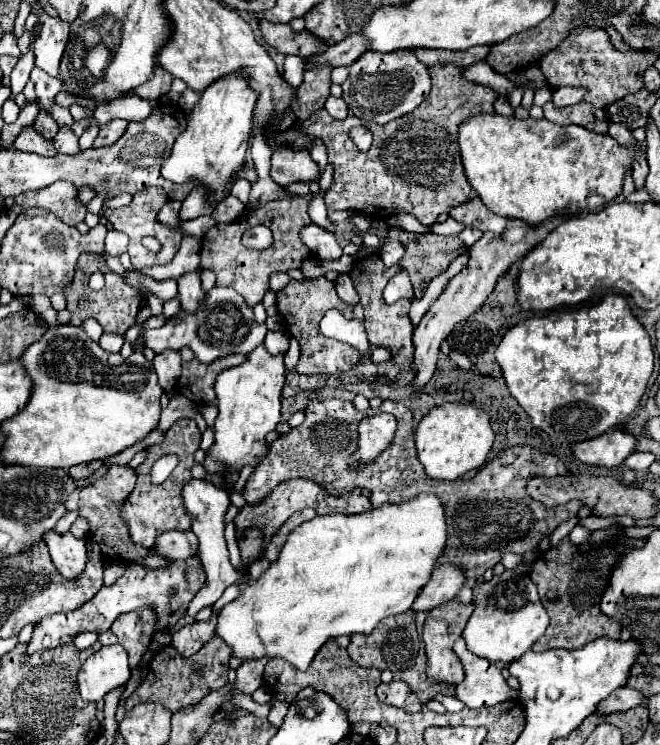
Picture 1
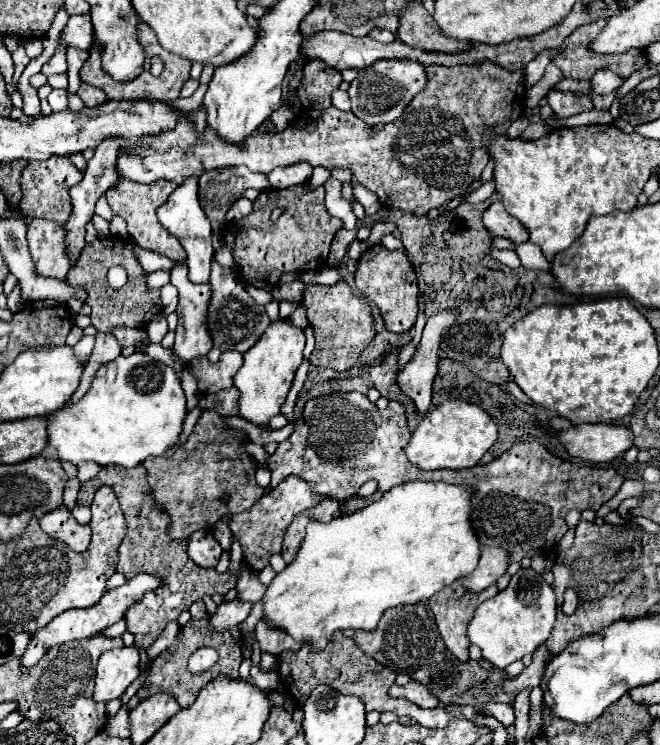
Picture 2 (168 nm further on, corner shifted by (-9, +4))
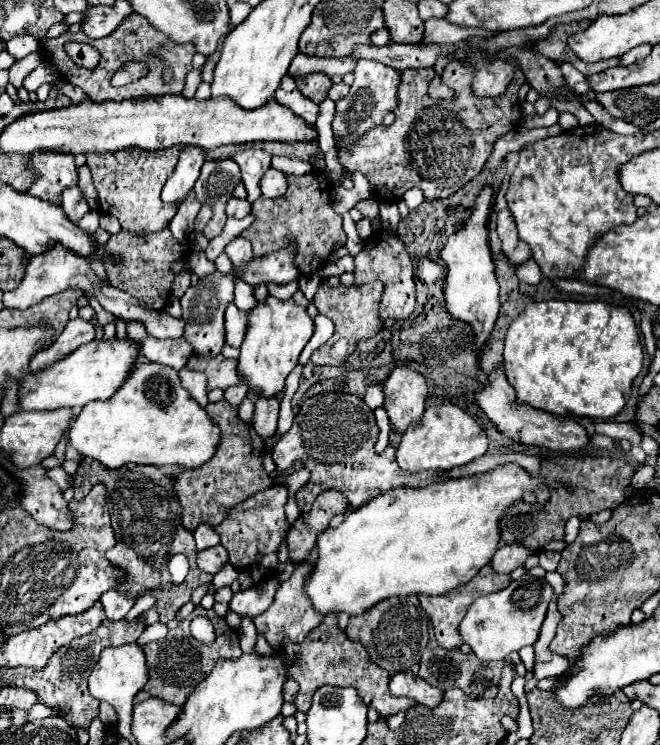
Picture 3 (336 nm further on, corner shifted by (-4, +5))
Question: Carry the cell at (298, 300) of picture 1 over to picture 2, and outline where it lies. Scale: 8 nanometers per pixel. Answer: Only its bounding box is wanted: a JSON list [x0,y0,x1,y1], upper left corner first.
[303,280,375,372]

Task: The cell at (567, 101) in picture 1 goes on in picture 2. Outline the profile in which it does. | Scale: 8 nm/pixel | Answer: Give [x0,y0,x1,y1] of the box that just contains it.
[591,70,625,94]

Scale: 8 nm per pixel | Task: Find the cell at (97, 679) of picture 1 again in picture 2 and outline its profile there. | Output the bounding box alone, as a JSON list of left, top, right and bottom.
[95,646,139,702]

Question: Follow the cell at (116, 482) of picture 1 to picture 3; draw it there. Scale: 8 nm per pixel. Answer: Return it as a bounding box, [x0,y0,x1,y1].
[74,457,202,623]

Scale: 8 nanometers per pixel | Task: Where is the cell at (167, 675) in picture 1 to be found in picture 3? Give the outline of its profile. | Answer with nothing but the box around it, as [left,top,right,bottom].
[144,605,242,707]

